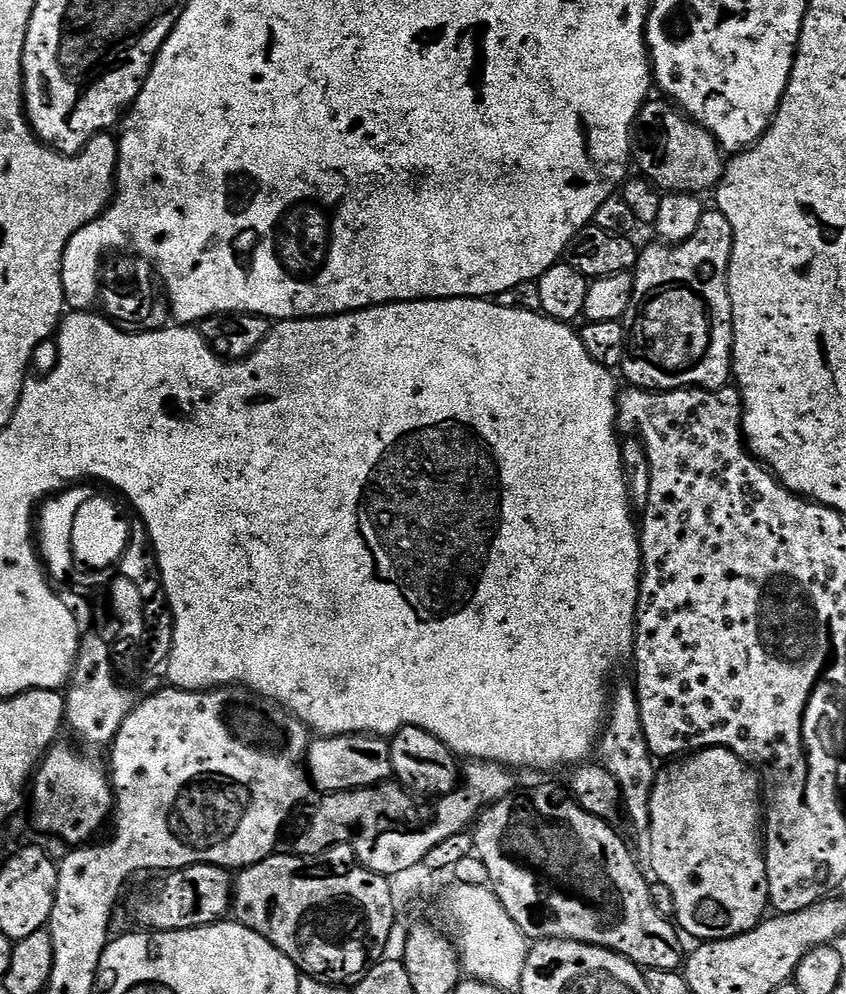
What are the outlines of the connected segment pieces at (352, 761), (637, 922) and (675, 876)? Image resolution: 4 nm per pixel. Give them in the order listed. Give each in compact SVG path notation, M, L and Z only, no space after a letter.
M355 732L349 736L320 736L308 745L308 775L312 787L320 794L356 792L360 788L374 788L393 779L392 746L383 736L373 736L366 732Z
M540 788L533 792L519 792L484 809L476 817L471 838L475 855L480 855L488 871L487 883L522 934L532 942L577 940L609 948L644 970L677 971L686 960L685 953L680 953L677 925L669 917L658 914L654 898L650 898L649 877L646 872L644 877L627 842L612 829L613 825L582 810L571 795L559 796L556 792L543 792Z
M703 748L700 752L691 753L687 758L677 759L669 768L661 767L656 773L656 785L652 787L650 798L650 837L652 836L652 872L659 883L664 884L674 894L676 914L675 923L693 936L693 941L707 942L725 940L746 934L760 925L769 911L768 879L766 878L766 862L764 861L764 842L762 839L762 781L750 767L749 761L729 748Z

